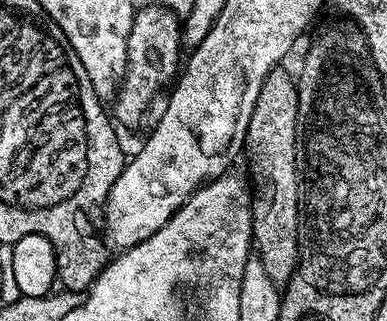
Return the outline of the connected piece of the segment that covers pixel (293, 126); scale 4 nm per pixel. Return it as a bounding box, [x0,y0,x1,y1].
[246,68,302,284]

